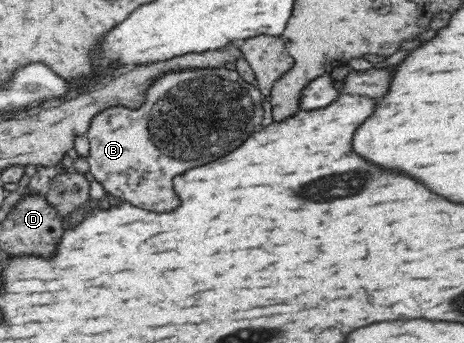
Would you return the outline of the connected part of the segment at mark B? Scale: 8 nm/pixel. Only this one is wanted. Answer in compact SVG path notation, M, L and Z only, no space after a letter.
M224 66L168 71L156 77L156 81L148 86L144 93L144 103L136 109L112 105L110 109L94 115L85 135L89 141L86 159L94 179L102 183L110 195L124 199L136 207L164 213L180 205L172 189L172 177L184 173L186 169L224 157L226 153L242 145L251 133L260 131L264 115L264 95L236 70L228 70Z

